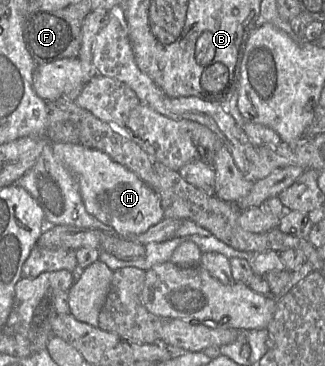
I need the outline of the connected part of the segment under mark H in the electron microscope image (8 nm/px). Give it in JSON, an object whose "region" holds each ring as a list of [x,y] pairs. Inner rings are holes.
{"region":[[[63,142],[53,143],[52,150],[60,163],[75,176],[86,211],[114,228],[117,235],[139,235],[164,218],[158,194],[106,153],[81,144]]]}

